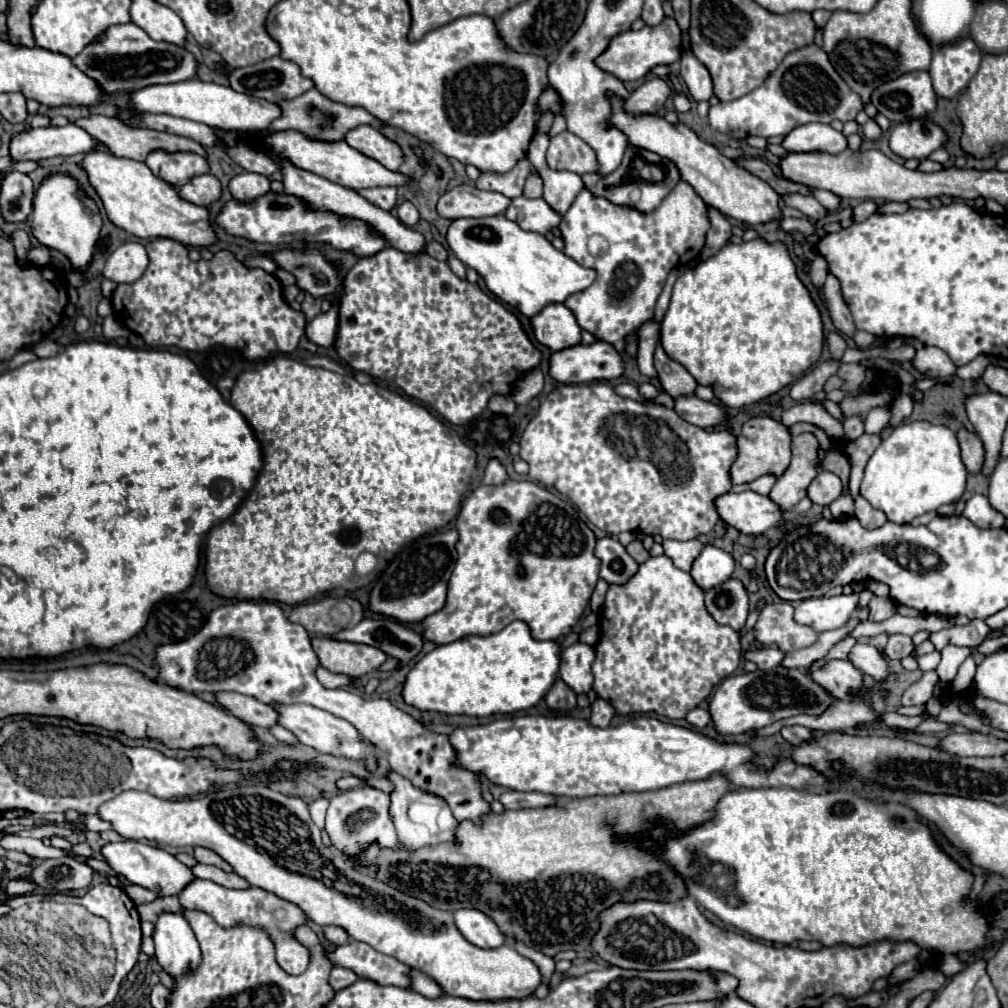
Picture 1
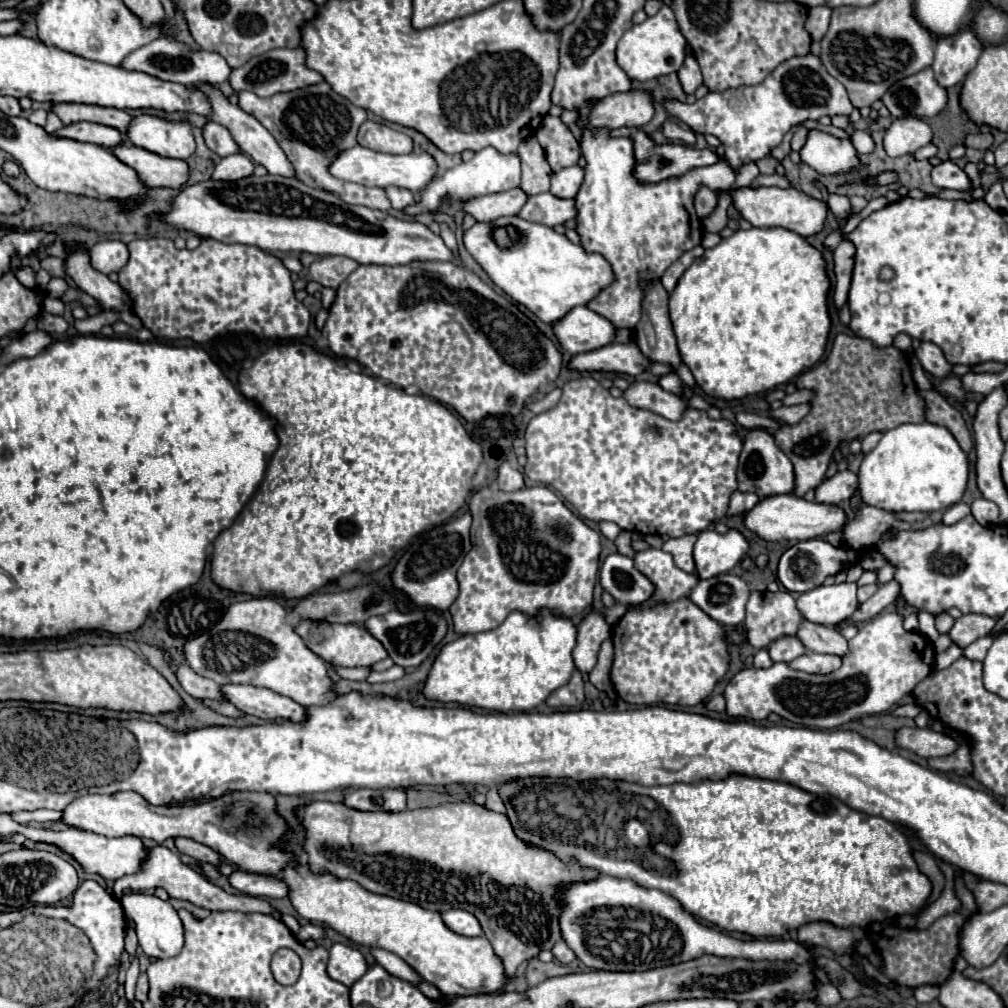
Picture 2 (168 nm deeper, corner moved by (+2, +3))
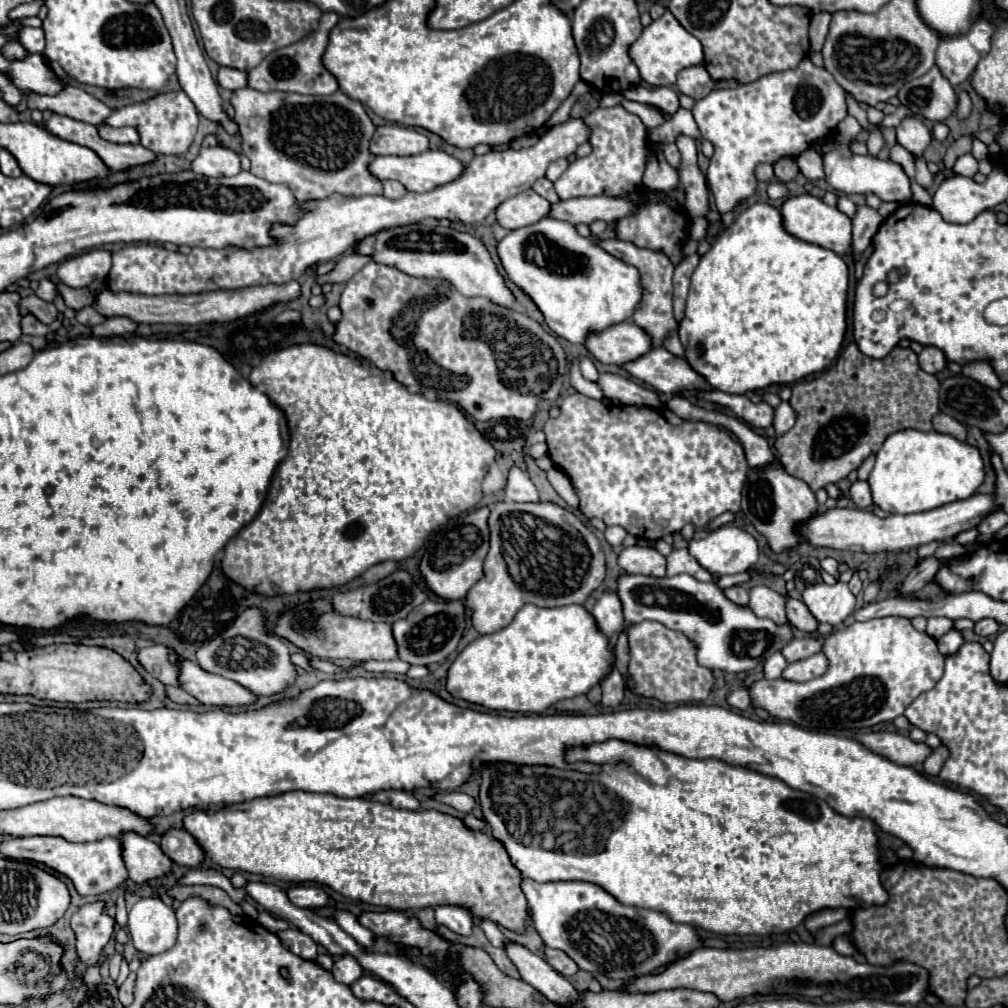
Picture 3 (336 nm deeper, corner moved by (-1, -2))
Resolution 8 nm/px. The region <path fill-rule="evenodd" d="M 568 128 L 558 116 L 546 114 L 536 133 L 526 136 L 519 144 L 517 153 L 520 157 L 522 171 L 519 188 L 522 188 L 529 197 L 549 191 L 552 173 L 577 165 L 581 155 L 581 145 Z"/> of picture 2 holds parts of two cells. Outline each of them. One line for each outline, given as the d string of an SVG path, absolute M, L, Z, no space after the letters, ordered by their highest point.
M546 114L534 134L547 157L553 173L569 166L577 165L581 155L581 145L569 127L558 116Z
M534 134L522 140L517 148L521 161L521 184L528 196L535 196L549 191L551 186L552 170L547 162L547 157Z

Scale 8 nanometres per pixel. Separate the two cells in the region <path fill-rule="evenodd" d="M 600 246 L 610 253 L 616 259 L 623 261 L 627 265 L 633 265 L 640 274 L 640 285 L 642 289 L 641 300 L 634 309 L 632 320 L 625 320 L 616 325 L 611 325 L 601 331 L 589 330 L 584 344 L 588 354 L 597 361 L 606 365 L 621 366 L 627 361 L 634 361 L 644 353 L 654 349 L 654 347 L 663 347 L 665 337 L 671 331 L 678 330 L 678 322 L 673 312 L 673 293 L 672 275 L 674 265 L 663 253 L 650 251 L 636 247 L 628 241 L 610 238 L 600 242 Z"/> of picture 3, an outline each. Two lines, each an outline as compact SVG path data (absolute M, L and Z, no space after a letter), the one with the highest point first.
M617 238L604 240L600 242L600 246L605 249L606 253L610 253L616 259L623 261L627 265L633 265L633 268L638 269L642 296L637 307L634 309L632 321L640 329L645 330L654 347L663 347L665 337L671 331L678 330L678 322L676 317L674 317L672 300L674 293L674 287L672 286L673 263L663 253L636 247L633 243L617 240Z
M625 320L601 331L589 330L584 344L588 354L606 365L621 366L654 349L650 337L632 320Z

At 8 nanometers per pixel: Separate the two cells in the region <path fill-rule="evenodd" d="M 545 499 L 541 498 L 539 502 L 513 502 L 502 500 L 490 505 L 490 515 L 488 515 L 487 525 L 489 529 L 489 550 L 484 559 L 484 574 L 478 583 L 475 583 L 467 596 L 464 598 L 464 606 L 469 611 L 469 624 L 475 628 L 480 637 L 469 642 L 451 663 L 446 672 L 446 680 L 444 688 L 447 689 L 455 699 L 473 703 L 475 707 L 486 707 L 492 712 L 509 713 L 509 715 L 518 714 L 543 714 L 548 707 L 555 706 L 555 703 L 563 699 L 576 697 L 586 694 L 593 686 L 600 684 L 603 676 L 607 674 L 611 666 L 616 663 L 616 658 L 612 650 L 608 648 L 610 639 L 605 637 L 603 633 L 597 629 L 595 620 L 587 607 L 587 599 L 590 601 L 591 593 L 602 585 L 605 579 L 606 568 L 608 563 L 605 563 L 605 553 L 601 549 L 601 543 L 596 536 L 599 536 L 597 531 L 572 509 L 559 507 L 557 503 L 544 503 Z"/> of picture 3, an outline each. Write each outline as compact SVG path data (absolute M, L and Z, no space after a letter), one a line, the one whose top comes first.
M541 498L539 502L513 502L502 500L490 505L490 515L488 515L487 520L489 529L489 550L484 559L484 574L482 574L478 583L475 583L475 585L469 589L467 596L464 598L464 606L466 606L467 611L469 611L468 623L472 624L475 631L481 635L496 633L503 629L503 627L509 625L509 622L515 617L517 611L525 604L538 605L544 608L564 607L566 605L587 605L588 602L585 601L587 601L587 599L590 601L591 593L598 589L600 585L602 585L603 579L605 579L608 563L605 563L605 553L603 553L603 549L601 549L599 539L595 537L595 535L599 536L597 531L594 531L577 511L572 511L572 509L565 507L563 504L561 504L562 507L559 507L557 503L544 503L544 501L545 499L543 498Z
M525 604L509 625L469 642L446 672L444 688L455 699L467 701L467 705L473 703L475 707L486 707L492 712L543 714L558 701L586 694L593 686L600 684L603 676L616 663L612 650L608 648L609 640L597 629L587 605L544 608Z

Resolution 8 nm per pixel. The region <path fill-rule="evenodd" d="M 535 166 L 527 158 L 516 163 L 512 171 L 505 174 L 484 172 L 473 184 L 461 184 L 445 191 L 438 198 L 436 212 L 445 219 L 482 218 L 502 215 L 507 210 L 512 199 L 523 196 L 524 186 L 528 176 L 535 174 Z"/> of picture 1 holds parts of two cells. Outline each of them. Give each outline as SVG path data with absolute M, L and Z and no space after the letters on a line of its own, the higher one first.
M527 158L516 163L512 171L505 174L484 172L474 182L475 187L486 191L497 191L512 199L523 196L524 186L528 176L535 174L535 166Z
M461 184L445 191L438 198L436 212L445 219L482 218L502 215L511 199L497 193L478 189L475 184Z

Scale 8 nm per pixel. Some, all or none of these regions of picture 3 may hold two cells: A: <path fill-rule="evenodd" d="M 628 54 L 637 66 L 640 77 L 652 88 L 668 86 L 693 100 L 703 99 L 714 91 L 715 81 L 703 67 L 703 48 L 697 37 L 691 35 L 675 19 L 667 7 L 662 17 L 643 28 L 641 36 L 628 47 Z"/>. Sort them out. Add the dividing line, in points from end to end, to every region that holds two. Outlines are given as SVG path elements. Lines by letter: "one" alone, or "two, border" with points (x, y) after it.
A: two, border (701, 64), (684, 68), (676, 76), (675, 87)

